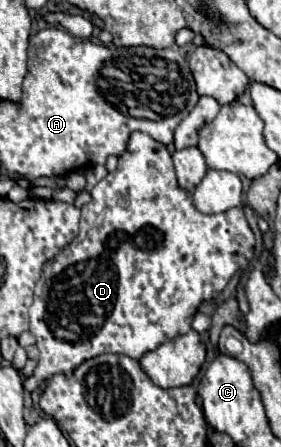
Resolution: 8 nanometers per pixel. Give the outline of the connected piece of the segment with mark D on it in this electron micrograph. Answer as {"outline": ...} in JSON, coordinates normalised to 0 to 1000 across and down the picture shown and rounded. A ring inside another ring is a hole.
{"outline":[[[470,298],[463,306],[463,320],[456,320],[456,333],[448,342],[420,356],[420,378],[406,387],[384,387],[327,427],[327,450],[306,454],[292,463],[292,485],[285,485],[285,521],[270,530],[270,539],[256,539],[242,553],[228,553],[228,562],[214,566],[214,575],[192,579],[192,588],[164,588],[157,597],[157,633],[135,633],[128,638],[128,651],[121,651],[121,678],[107,687],[107,745],[128,754],[128,776],[135,776],[135,817],[121,826],[121,839],[85,848],[78,839],[78,852],[85,852],[85,866],[100,875],[121,875],[157,848],[178,848],[185,839],[199,834],[256,834],[285,812],[299,812],[306,803],[327,803],[342,794],[363,794],[363,790],[434,790],[434,794],[456,794],[470,803],[498,803],[520,785],[541,785],[555,781],[562,772],[633,754],[633,749],[655,749],[683,736],[683,709],[705,691],[705,682],[719,673],[740,673],[740,669],[762,669],[804,638],[811,629],[833,620],[840,606],[868,606],[897,575],[904,575],[904,521],[897,512],[883,508],[883,494],[861,477],[861,465],[826,465],[783,481],[726,481],[712,477],[690,454],[683,454],[683,436],[655,423],[633,418],[633,405],[626,405],[626,391],[619,391],[619,369],[612,369],[612,351],[598,342],[598,333],[548,315],[541,306],[512,302],[512,298]]]}

